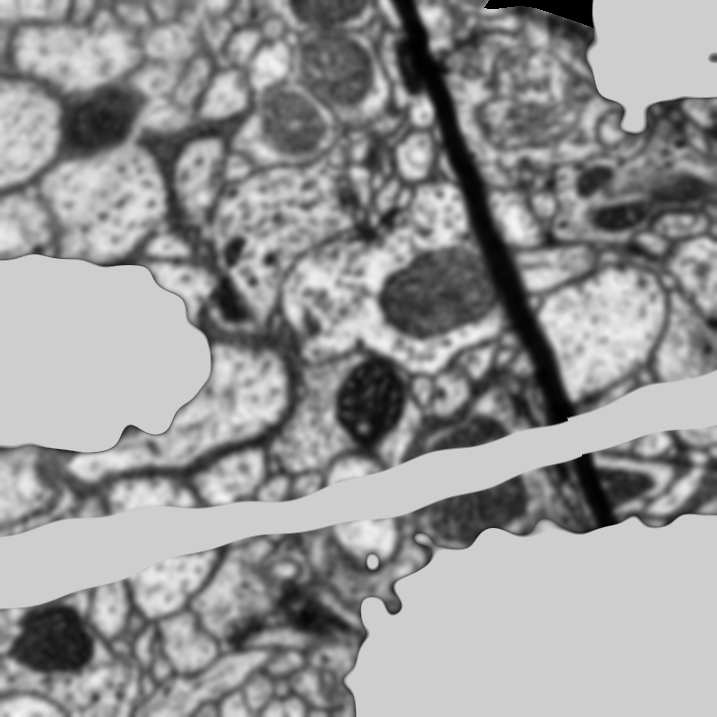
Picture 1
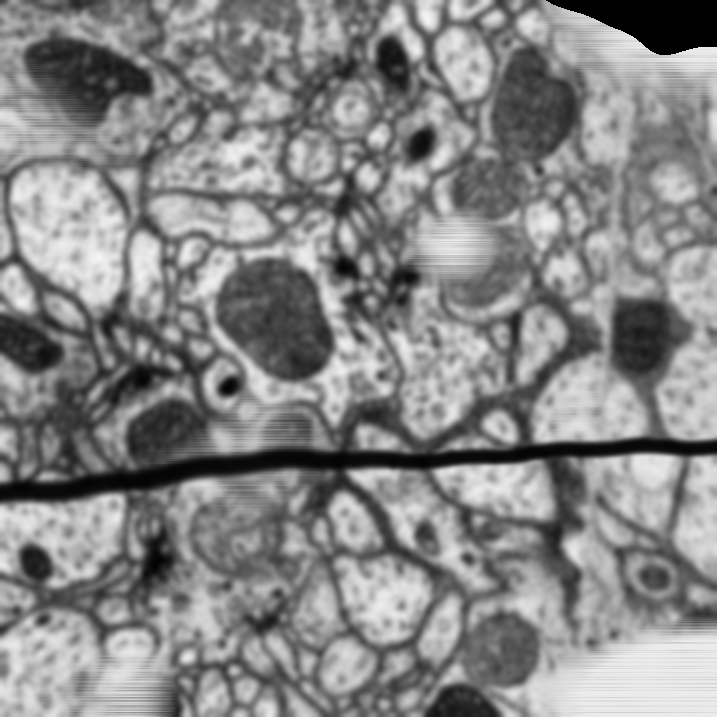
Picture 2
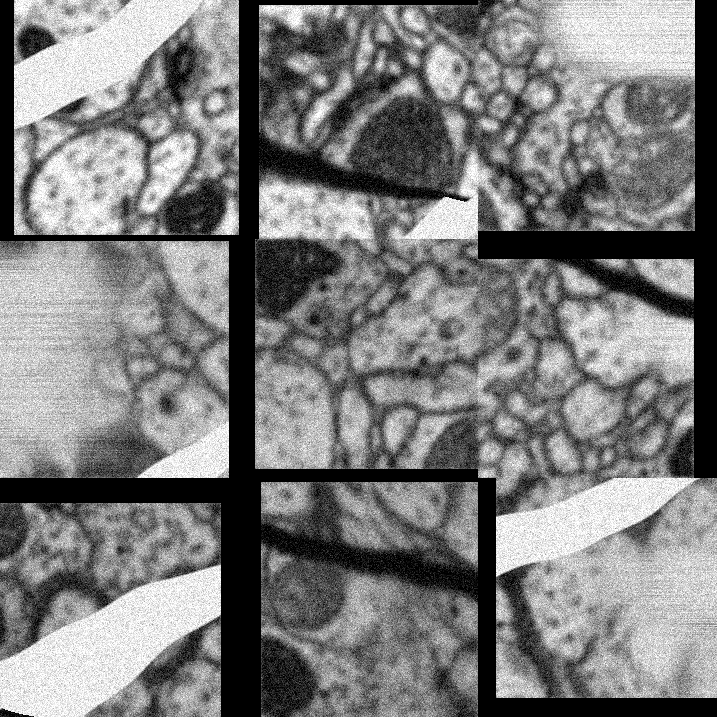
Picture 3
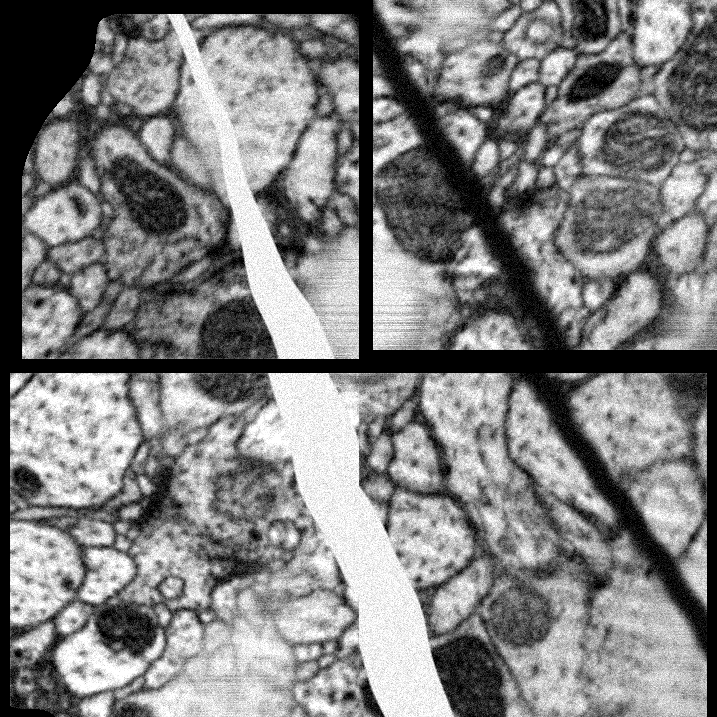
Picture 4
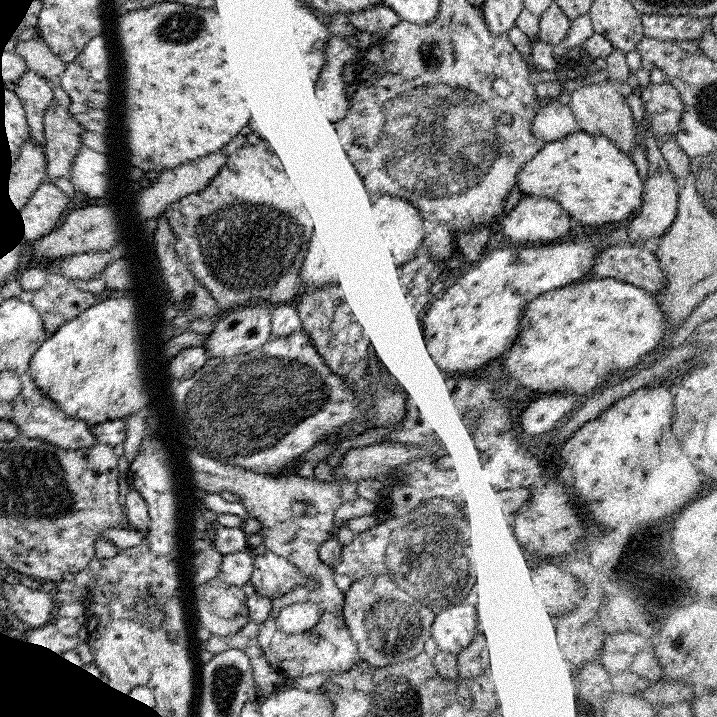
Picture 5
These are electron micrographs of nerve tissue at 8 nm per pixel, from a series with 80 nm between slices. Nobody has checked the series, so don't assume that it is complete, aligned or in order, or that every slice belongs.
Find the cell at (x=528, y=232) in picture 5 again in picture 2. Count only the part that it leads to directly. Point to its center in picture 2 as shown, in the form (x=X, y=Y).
(x=354, y=527)

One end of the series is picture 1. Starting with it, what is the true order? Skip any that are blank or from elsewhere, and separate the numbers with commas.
1, 4, 2, 3, 5

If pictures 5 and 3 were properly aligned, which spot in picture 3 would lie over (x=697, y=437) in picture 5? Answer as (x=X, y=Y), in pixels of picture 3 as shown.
(x=622, y=622)

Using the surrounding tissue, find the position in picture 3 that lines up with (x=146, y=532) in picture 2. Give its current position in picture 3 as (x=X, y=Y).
(x=175, y=42)

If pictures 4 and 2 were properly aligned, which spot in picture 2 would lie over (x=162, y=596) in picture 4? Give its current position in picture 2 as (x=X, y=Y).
(x=178, y=667)

